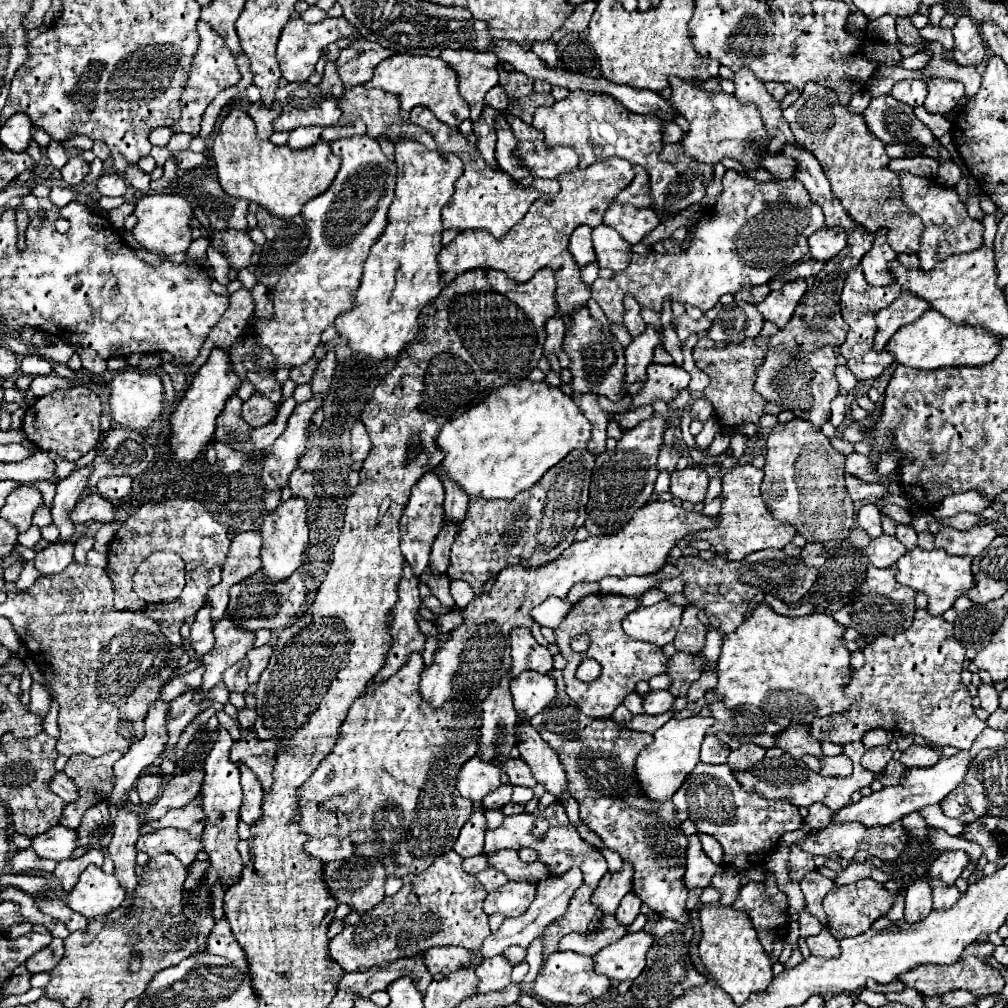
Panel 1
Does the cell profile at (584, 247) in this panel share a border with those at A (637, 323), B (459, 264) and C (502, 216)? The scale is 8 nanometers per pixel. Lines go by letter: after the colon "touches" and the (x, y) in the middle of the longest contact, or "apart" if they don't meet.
A: apart
B: touches (569, 240)
C: apart

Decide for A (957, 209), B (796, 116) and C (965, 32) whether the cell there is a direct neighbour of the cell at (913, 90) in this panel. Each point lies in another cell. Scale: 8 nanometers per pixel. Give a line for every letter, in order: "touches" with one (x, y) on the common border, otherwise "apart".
A: apart
B: apart
C: apart

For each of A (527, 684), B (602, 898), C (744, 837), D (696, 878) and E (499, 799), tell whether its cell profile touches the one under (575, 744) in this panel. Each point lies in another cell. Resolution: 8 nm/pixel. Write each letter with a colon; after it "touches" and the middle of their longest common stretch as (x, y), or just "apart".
A: touches (554, 697)
B: touches (633, 873)
C: touches (674, 805)
D: touches (685, 865)
E: apart

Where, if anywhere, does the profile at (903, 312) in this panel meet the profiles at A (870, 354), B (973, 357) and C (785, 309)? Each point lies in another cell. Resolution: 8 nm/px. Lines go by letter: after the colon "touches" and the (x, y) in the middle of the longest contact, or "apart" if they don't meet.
A: touches (876, 322)
B: touches (905, 325)
C: apart

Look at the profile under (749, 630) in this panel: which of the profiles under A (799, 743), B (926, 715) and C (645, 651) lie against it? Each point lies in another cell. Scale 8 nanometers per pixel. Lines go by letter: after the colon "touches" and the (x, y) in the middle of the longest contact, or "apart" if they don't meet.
A: touches (798, 723)
B: touches (842, 711)
C: apart

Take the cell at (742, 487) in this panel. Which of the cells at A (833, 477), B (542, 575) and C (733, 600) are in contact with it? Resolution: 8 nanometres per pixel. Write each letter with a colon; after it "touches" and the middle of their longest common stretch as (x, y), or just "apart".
A: touches (770, 509)
B: touches (704, 530)
C: touches (748, 553)

